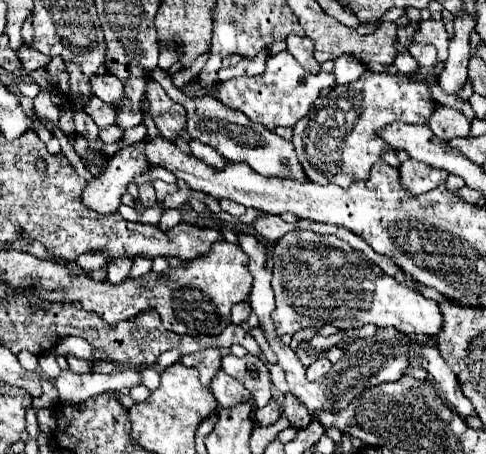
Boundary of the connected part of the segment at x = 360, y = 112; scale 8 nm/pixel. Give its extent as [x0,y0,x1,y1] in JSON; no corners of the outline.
[292,72,436,188]

